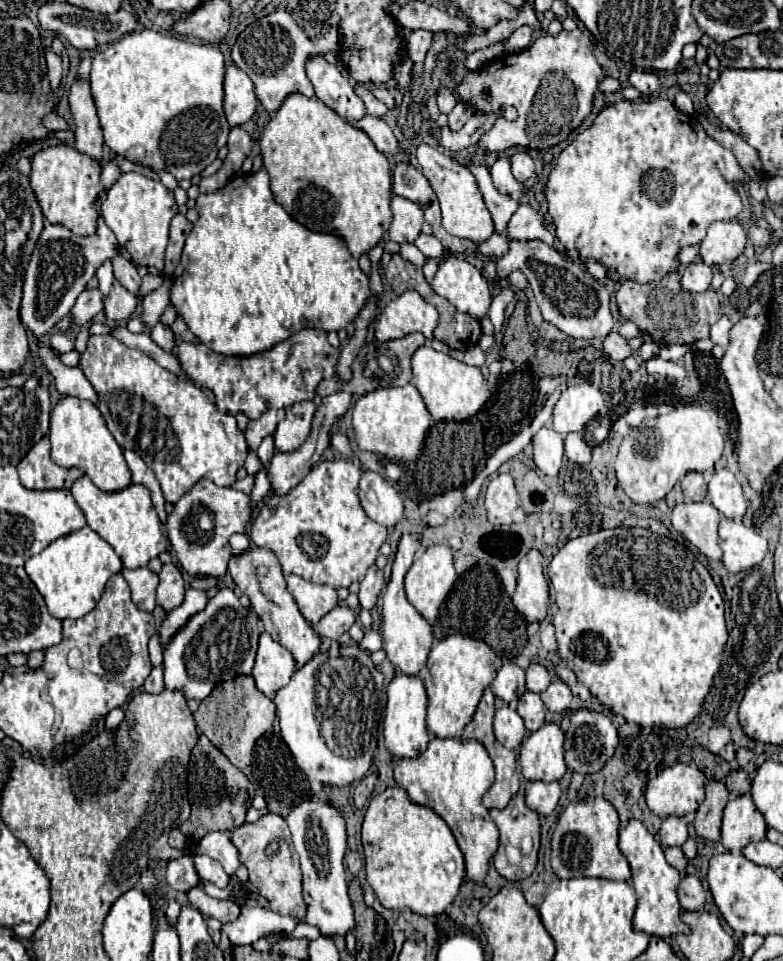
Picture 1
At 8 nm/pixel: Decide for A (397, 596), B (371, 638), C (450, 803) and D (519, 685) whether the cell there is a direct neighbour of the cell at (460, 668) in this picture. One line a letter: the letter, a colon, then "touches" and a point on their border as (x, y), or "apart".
A: touches (427, 657)
B: apart
C: touches (445, 737)
D: touches (494, 676)

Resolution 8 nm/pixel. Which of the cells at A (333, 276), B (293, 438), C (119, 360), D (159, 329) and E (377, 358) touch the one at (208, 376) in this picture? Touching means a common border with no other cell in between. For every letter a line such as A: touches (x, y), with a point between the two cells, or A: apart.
A: touches (264, 349)
B: touches (299, 401)
C: touches (210, 394)
D: touches (173, 344)
E: touches (320, 381)

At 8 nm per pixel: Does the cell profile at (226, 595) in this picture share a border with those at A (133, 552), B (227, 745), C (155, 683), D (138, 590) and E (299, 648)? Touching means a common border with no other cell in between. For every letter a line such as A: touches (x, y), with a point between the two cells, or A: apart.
A: apart
B: touches (224, 681)
C: touches (163, 678)
D: apart
E: touches (257, 617)

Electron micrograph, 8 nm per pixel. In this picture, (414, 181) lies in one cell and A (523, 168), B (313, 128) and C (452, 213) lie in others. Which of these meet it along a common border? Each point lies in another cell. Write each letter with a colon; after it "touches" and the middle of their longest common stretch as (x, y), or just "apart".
A: apart
B: touches (391, 182)
C: touches (426, 179)

